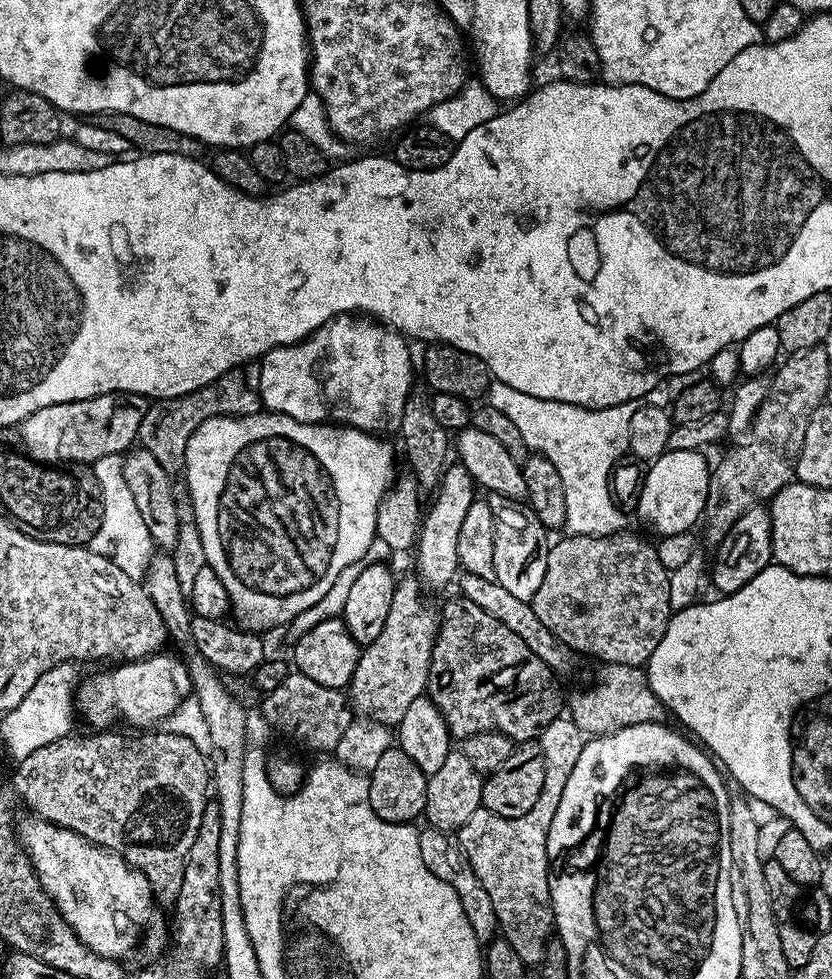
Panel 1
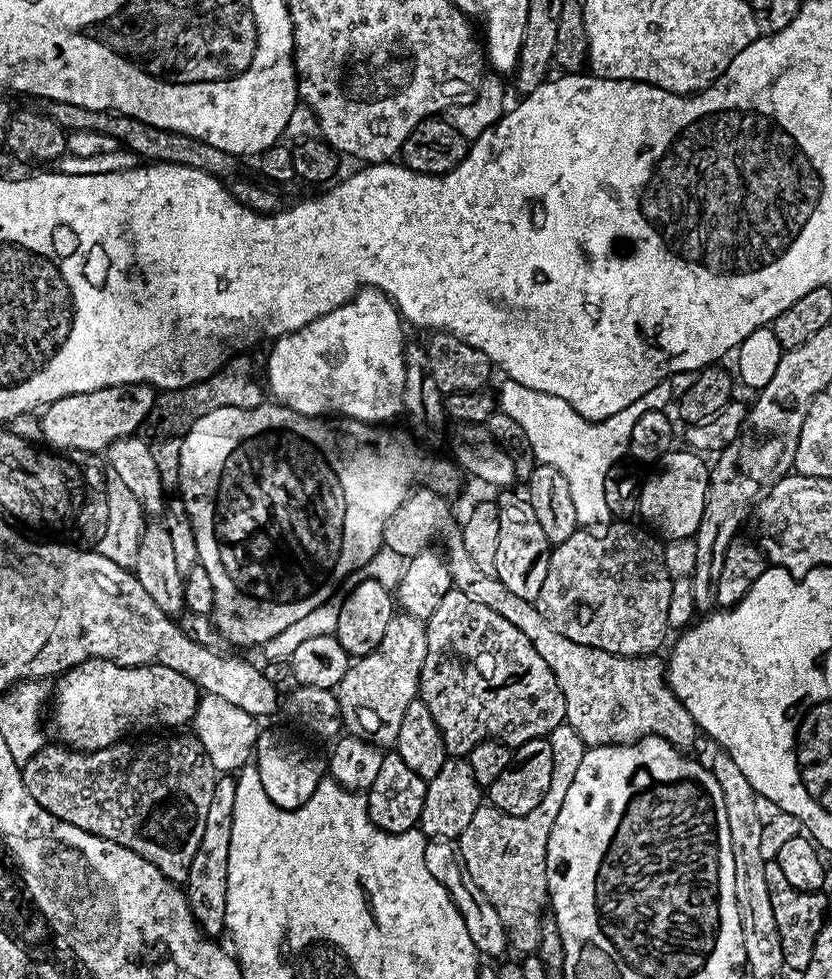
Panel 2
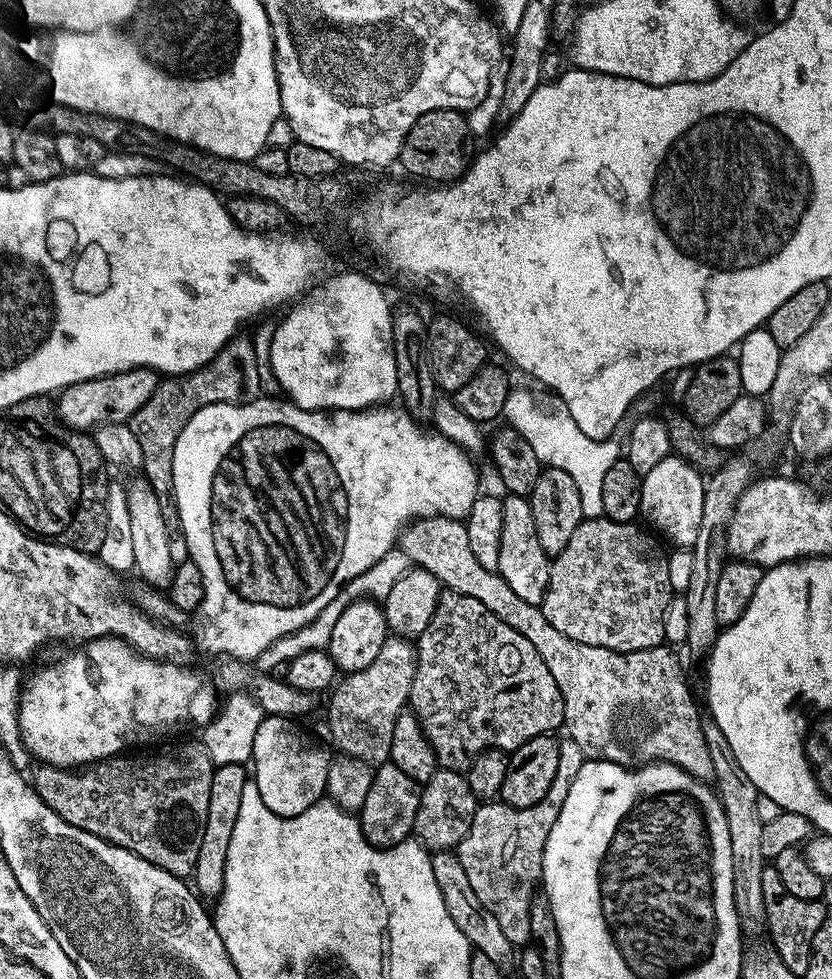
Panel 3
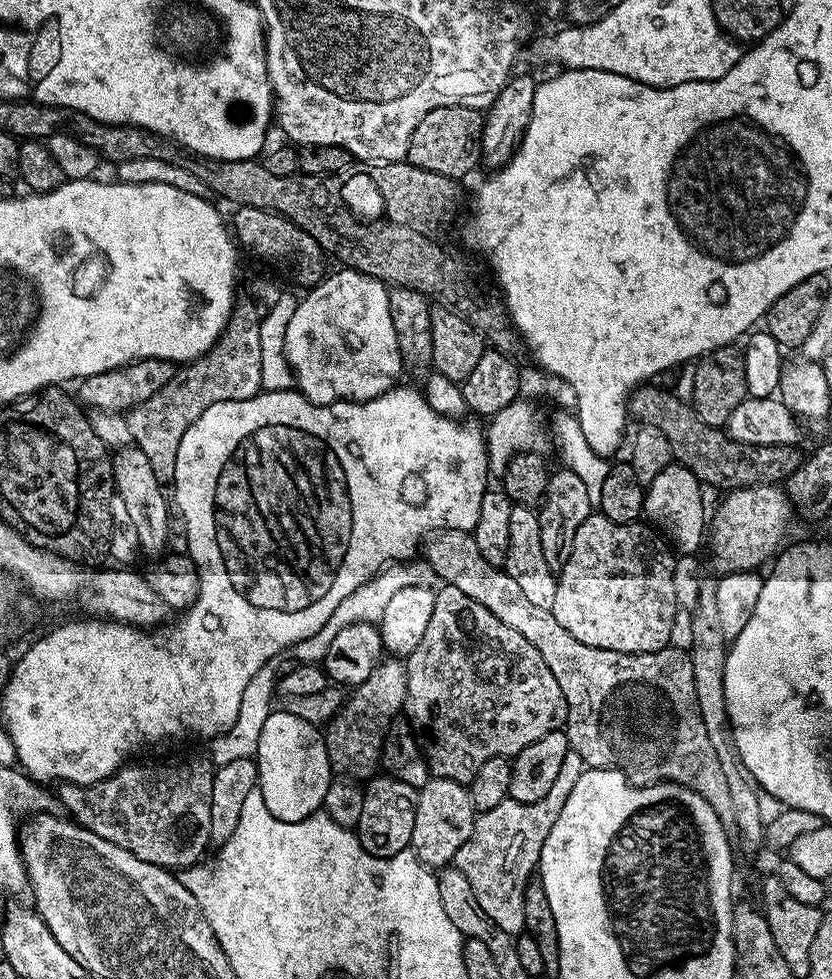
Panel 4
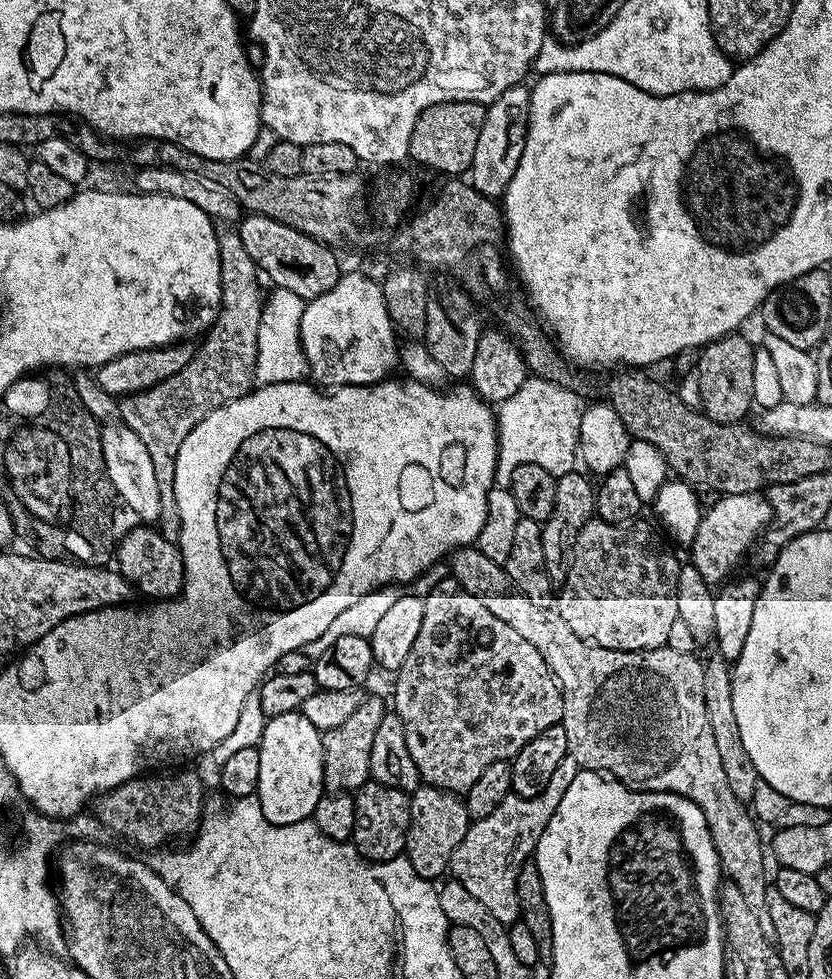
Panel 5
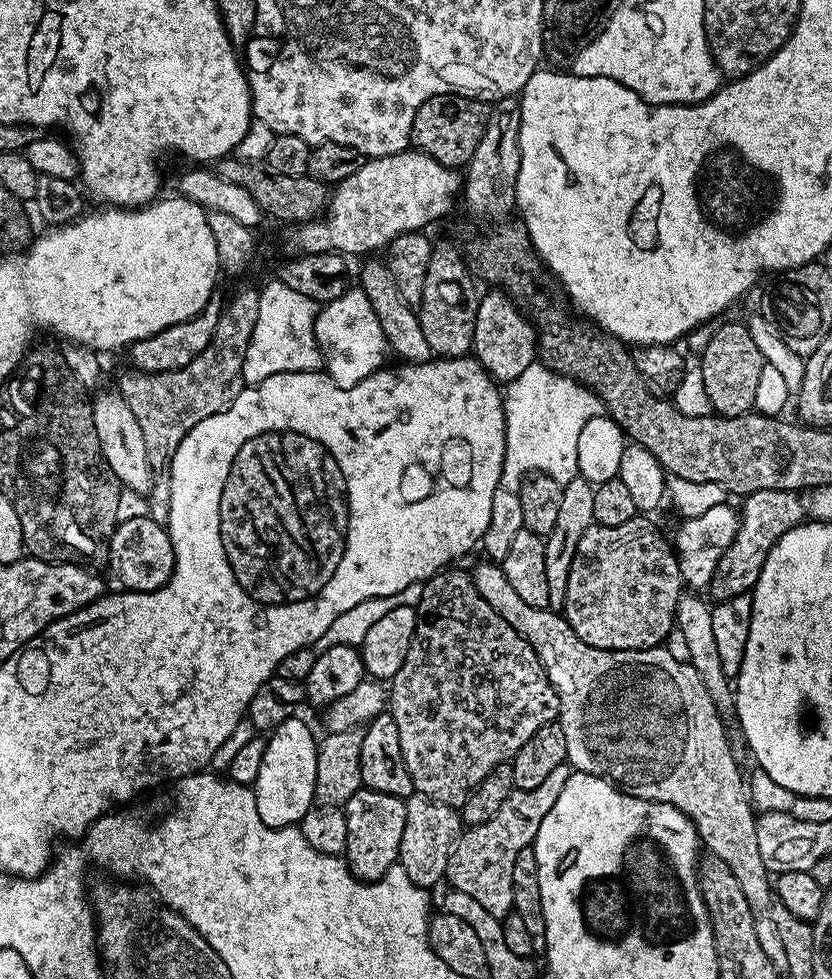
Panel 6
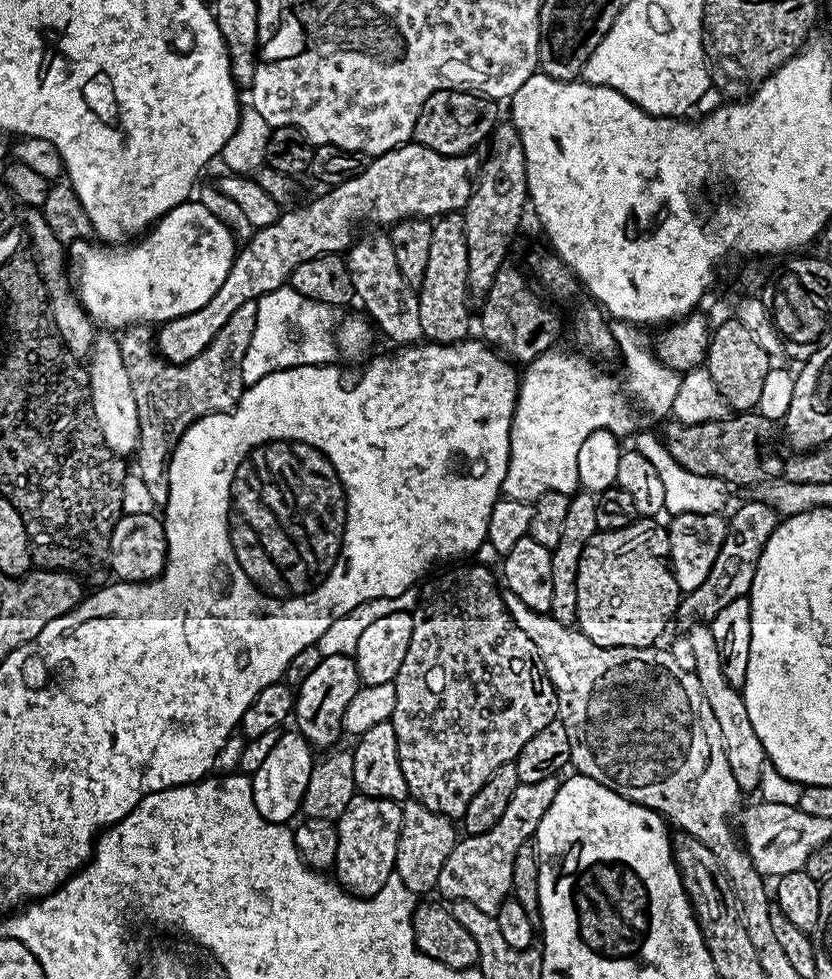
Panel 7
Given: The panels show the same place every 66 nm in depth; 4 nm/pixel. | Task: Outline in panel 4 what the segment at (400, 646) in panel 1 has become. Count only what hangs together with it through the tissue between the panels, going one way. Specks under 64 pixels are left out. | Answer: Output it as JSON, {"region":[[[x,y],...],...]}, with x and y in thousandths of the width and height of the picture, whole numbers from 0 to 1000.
{"region":[[[466,672],[453,678],[440,697],[422,704],[423,711],[421,707],[389,748],[394,773],[405,790],[418,795],[442,795],[458,783],[457,767],[462,764],[462,749],[471,741],[472,734],[482,730],[488,713],[489,692],[487,675]]]}

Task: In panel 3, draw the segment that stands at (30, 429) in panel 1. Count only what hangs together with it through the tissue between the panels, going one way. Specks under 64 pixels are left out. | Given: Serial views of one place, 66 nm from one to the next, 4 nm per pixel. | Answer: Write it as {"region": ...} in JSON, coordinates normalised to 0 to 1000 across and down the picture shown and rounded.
{"region":[[[159,376],[155,380],[96,390],[71,401],[70,428],[77,436],[102,443],[125,434],[149,433],[185,407],[185,398],[190,398],[194,387],[192,381],[183,376]]]}

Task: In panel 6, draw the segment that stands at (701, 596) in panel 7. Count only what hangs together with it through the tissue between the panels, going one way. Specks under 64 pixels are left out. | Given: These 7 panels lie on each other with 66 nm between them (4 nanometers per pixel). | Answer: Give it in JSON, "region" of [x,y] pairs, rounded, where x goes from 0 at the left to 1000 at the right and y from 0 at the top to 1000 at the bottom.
{"region":[[[911,501],[893,508],[894,523],[892,519],[889,542],[873,566],[868,566],[863,582],[858,582],[858,590],[849,602],[850,608],[857,609],[857,614],[876,613],[903,606],[916,586],[916,578],[921,578],[925,562],[933,557],[933,552],[940,550],[940,545],[945,545],[954,537],[968,534],[969,515],[962,510],[958,504],[945,501]]]}

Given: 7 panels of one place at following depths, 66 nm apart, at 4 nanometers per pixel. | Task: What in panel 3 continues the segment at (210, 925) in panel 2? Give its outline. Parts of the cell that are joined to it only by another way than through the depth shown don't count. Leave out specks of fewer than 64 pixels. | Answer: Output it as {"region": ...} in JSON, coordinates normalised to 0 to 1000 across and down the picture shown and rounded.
{"region":[[[292,779],[267,781],[256,788],[252,799],[252,823],[248,827],[248,848],[243,852],[243,865],[238,867],[238,880],[233,880],[233,889],[228,896],[234,910],[246,920],[258,920],[267,913],[272,868],[276,868],[276,855],[281,853],[281,840],[286,840],[286,823],[294,821],[296,806],[299,801],[300,789]]]}

